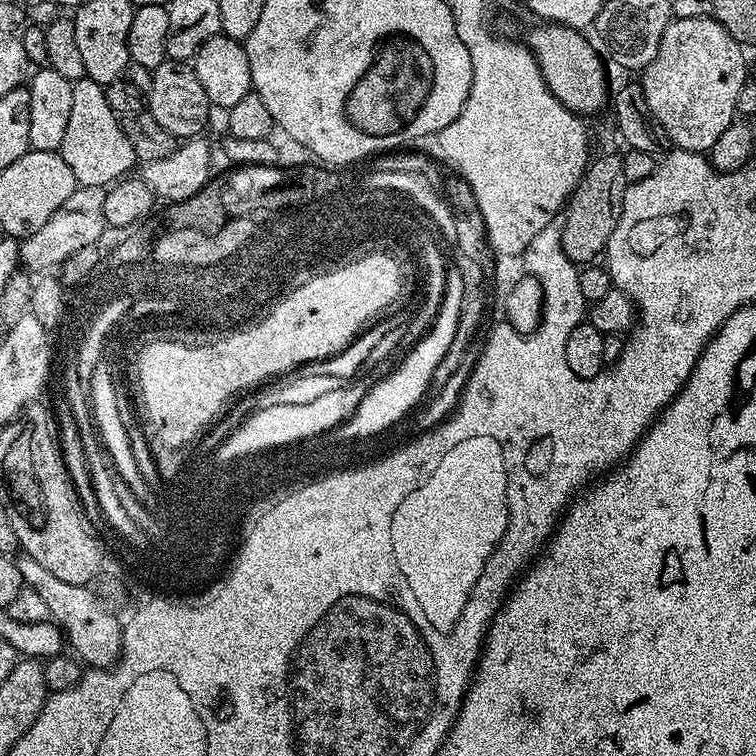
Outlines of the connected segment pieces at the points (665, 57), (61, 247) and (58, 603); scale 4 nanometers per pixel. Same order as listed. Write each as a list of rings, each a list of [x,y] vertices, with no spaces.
[[[708,16],[676,18],[666,26],[654,62],[642,70],[642,83],[650,114],[677,149],[711,153],[722,130],[737,119],[738,94],[749,79],[744,52],[719,21]]]
[[[77,187],[54,214],[50,214],[50,222],[46,222],[34,230],[34,234],[23,237],[20,240],[20,263],[29,273],[55,270],[64,261],[78,254],[82,246],[90,246],[97,243],[106,231],[104,222],[104,202],[106,190],[100,187]]]
[[[26,554],[17,555],[15,561],[18,570],[22,570],[25,585],[38,590],[38,595],[45,600],[49,617],[60,625],[71,651],[91,668],[112,667],[122,655],[124,629],[122,620],[103,604],[105,601],[95,591],[92,593],[89,585],[62,582],[62,578],[50,574],[46,566]]]

